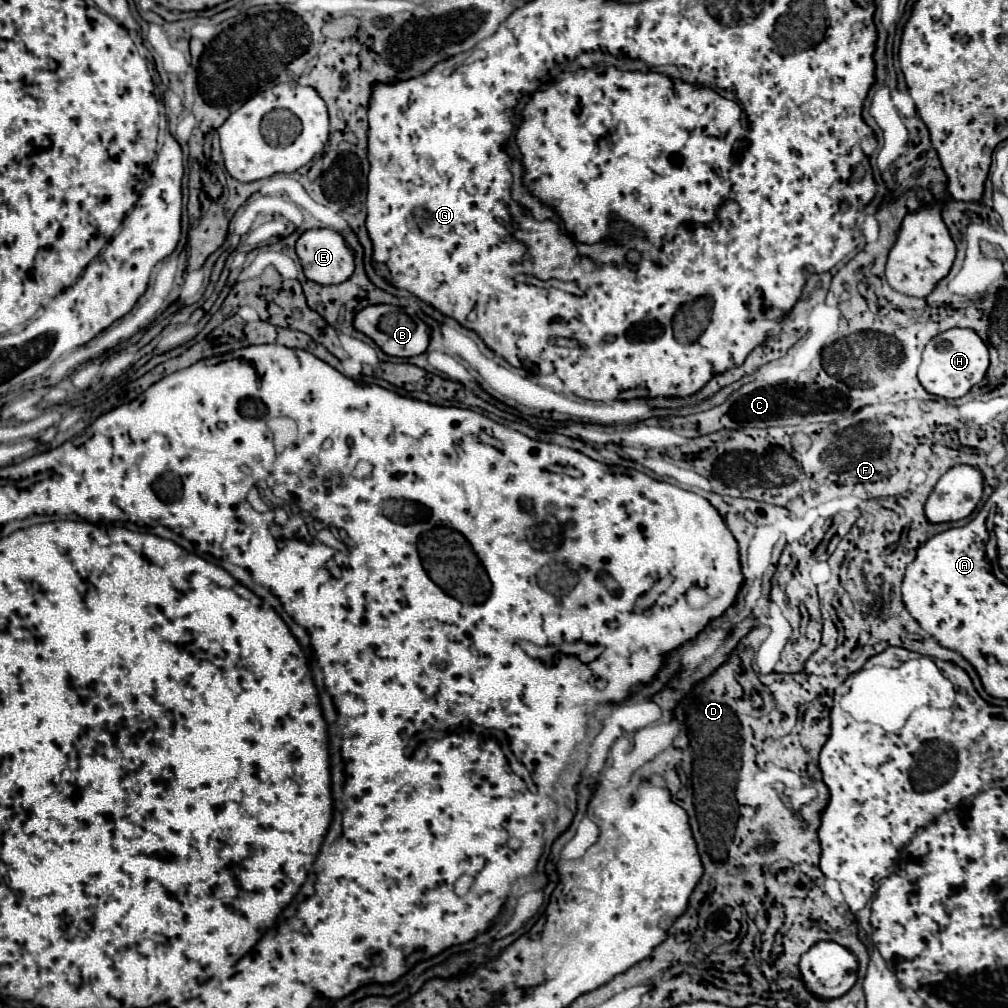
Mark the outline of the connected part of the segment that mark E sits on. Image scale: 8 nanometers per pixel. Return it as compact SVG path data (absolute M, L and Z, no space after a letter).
M332 229L304 231L296 243L304 275L322 285L342 283L354 273L354 251Z

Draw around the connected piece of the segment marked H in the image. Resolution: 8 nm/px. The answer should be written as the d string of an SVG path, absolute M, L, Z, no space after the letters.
M950 329L936 335L922 353L922 363L918 367L920 385L936 397L956 399L966 395L974 385L978 385L988 369L988 347L972 329Z

